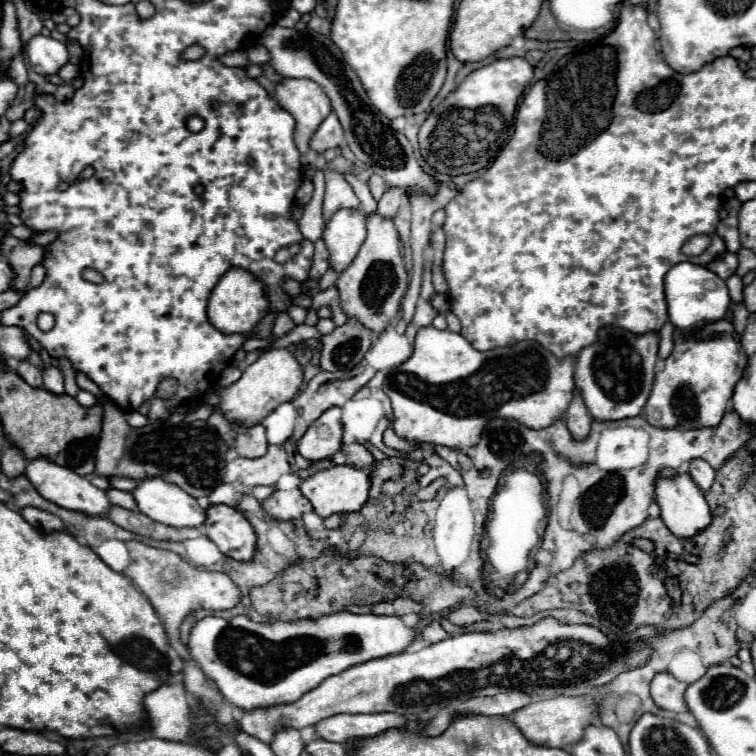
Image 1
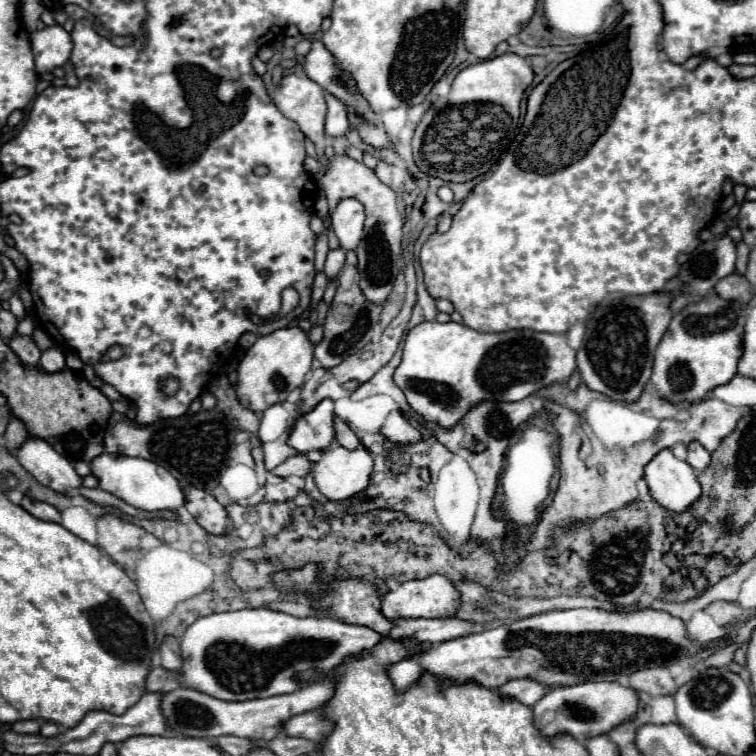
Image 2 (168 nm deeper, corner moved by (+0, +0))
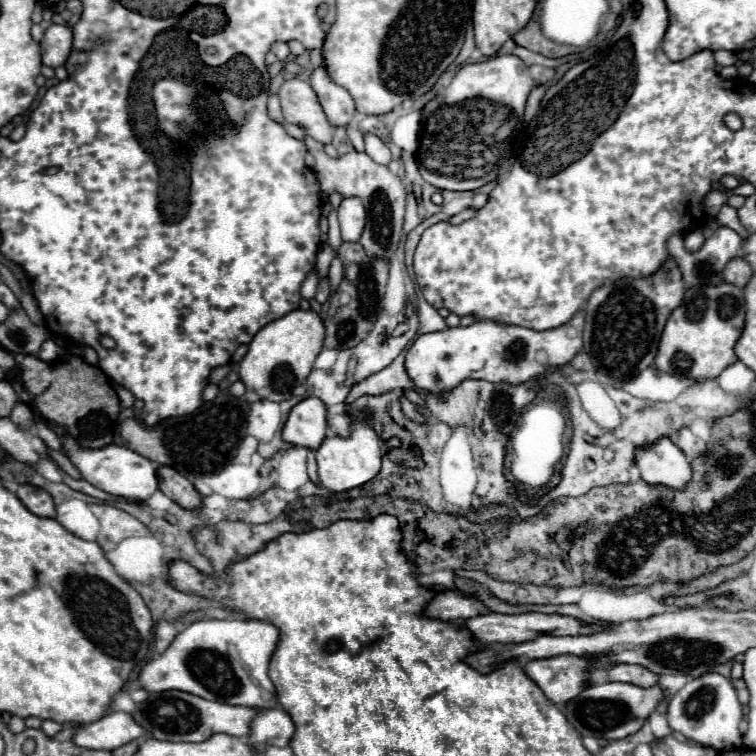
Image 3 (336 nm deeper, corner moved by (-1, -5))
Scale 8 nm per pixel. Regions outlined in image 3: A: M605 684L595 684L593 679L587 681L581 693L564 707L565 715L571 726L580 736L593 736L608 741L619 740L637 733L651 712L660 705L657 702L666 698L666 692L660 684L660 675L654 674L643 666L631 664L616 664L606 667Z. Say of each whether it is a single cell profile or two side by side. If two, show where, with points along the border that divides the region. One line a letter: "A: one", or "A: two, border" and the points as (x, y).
A: two, border (606, 679), (624, 681), (642, 687), (658, 685)

